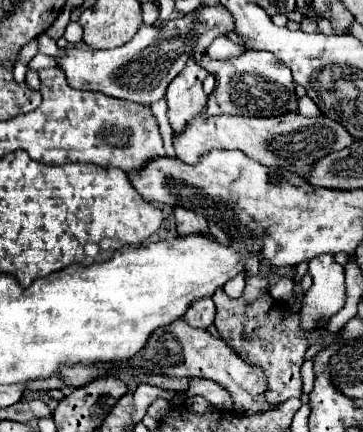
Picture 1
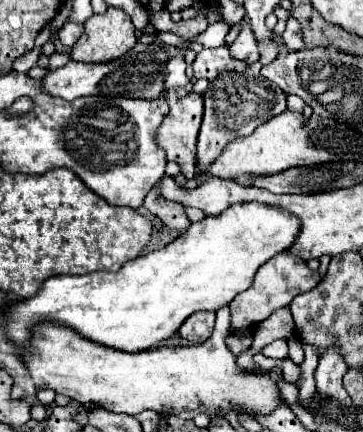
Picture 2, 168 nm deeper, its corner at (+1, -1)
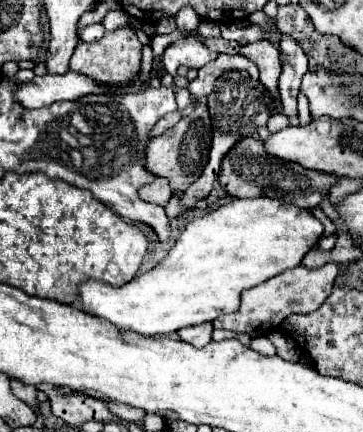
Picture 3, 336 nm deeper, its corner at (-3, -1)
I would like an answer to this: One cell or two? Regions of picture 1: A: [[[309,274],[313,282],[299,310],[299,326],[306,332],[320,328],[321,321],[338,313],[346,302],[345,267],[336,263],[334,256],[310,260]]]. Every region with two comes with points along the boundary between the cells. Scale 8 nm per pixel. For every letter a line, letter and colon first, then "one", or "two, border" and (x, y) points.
A: one

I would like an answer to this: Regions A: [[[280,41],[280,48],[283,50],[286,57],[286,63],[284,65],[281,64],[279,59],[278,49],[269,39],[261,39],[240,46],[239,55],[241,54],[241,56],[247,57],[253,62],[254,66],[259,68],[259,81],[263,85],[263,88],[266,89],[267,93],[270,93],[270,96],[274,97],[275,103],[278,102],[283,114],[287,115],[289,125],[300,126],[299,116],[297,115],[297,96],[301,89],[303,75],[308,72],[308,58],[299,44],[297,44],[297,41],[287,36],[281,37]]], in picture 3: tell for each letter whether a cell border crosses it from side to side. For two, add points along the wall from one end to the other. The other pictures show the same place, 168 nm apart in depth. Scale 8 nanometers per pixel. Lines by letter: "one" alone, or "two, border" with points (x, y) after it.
A: two, border (282, 65), (277, 85), (278, 102)

